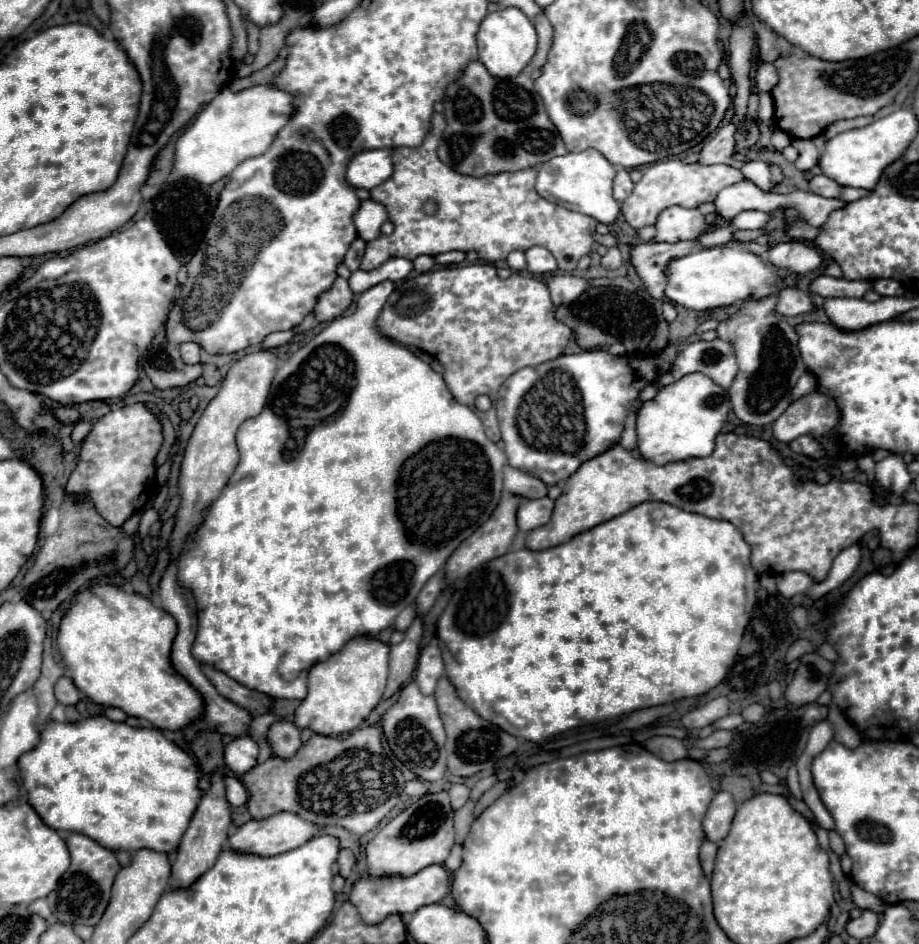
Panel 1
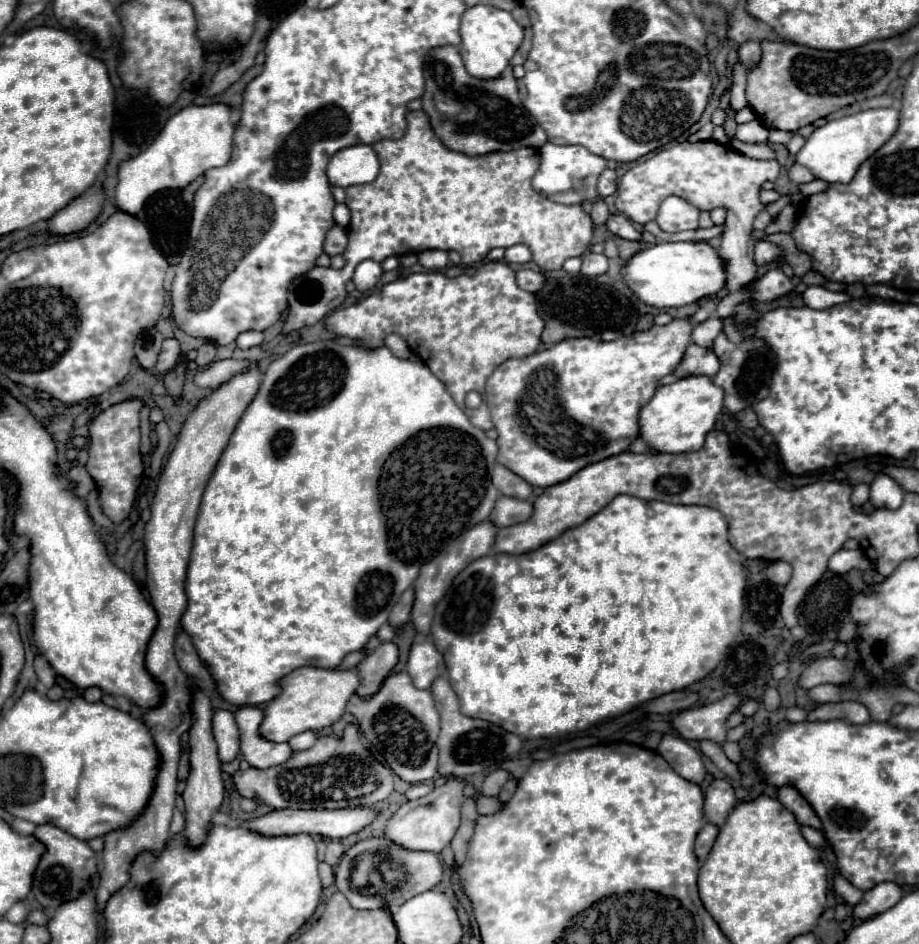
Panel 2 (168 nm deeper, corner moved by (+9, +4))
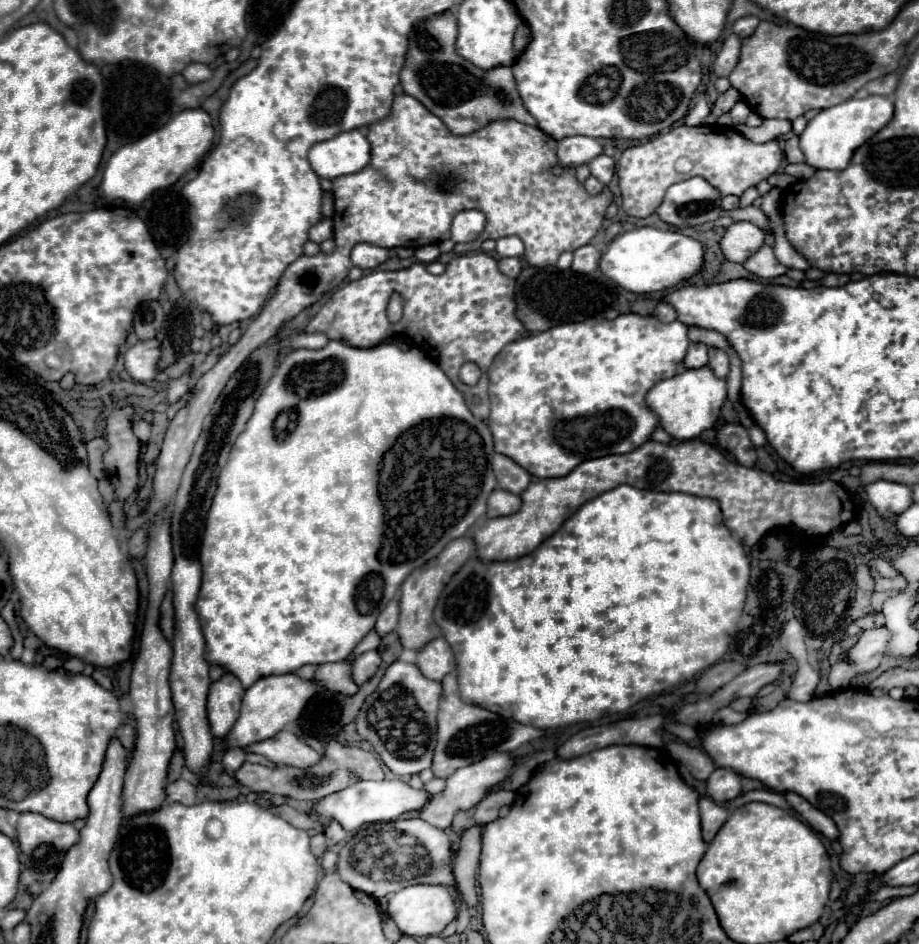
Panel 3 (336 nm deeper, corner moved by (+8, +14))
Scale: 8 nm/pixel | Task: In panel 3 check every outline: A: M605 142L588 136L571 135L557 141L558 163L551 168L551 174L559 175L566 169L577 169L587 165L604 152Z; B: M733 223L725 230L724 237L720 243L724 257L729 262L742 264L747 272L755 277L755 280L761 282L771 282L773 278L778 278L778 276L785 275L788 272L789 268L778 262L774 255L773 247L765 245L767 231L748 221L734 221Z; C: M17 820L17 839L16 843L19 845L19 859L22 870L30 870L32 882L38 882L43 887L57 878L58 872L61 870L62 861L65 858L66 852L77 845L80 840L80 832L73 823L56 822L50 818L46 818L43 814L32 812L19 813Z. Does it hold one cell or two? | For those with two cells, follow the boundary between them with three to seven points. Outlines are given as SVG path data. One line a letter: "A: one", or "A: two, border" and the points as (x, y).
A: one
B: two, border (765, 245), (753, 254), (743, 265)
C: one

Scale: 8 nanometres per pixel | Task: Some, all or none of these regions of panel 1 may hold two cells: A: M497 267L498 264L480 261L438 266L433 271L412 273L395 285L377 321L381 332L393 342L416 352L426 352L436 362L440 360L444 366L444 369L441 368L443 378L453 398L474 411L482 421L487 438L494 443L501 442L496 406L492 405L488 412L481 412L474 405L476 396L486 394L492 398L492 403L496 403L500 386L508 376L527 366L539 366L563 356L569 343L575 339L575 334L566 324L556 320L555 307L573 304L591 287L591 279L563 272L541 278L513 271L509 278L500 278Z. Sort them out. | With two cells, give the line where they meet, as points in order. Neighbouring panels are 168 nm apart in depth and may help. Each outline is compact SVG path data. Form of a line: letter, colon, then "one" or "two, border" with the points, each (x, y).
A: two, border (542, 278), (542, 281), (549, 288), (549, 296), (555, 306)

